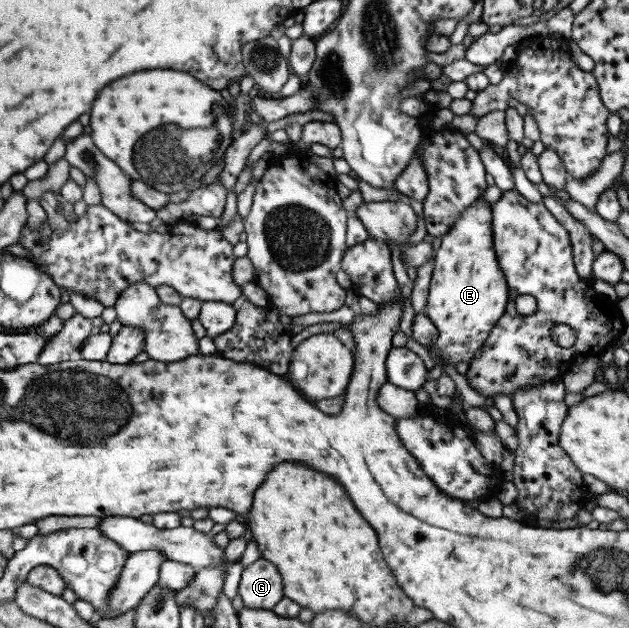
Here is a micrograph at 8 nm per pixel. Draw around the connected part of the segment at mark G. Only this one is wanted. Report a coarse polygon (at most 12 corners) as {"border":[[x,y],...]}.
{"border":[[261,557],[243,569],[245,607],[272,610],[284,597],[282,576]]}

